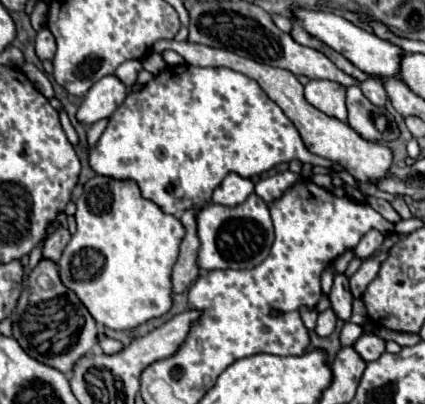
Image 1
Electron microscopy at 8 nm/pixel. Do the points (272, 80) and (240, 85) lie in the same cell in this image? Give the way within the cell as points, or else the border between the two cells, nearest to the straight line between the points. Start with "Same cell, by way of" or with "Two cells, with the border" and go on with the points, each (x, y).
Two cells, with the border (206, 67), (227, 67), (232, 69), (232, 71), (246, 75), (250, 79), (254, 79), (256, 83), (260, 84), (262, 91), (288, 117)

